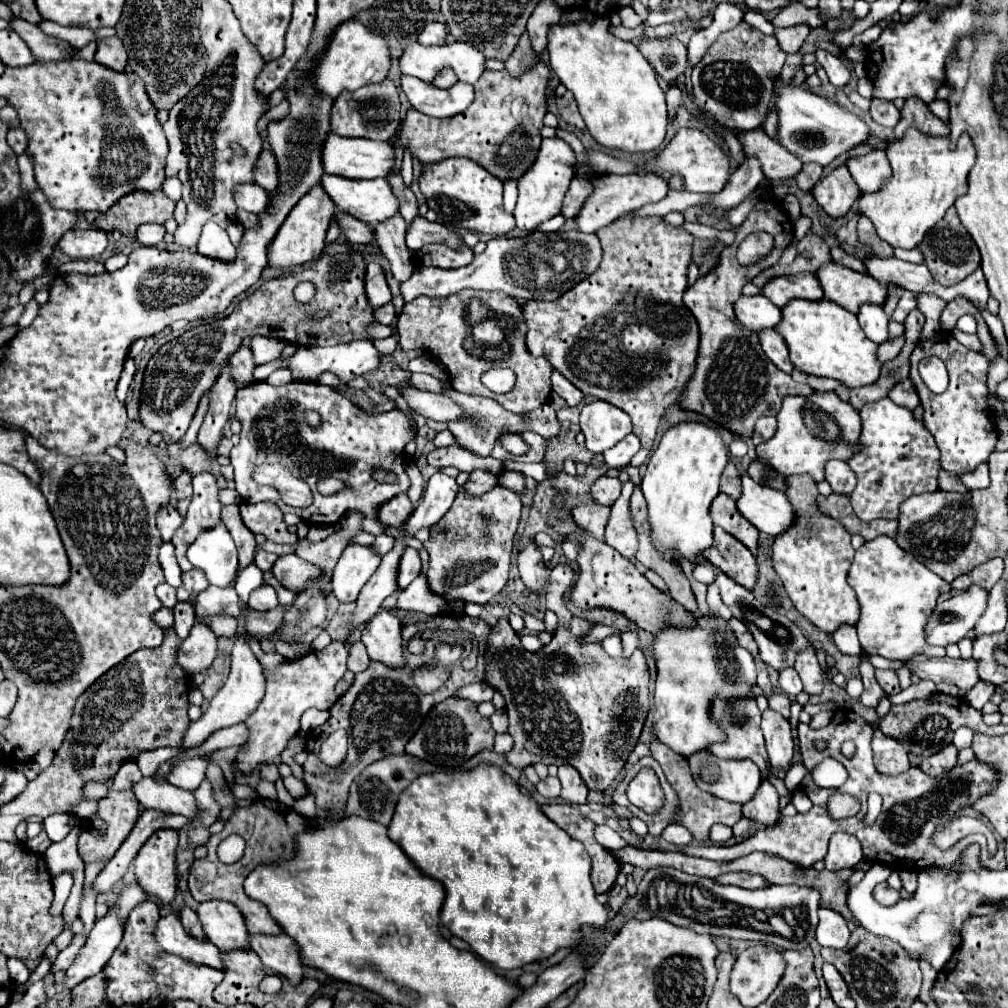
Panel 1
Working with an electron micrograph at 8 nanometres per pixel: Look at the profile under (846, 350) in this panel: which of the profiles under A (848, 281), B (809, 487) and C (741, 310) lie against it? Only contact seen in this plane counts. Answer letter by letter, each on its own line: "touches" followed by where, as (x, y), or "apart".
A: touches (840, 305)
B: apart
C: touches (781, 317)

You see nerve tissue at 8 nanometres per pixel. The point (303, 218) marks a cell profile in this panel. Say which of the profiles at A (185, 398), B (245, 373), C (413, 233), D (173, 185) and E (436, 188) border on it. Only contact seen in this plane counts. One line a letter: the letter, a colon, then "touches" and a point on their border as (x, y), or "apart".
A: touches (321, 253)
B: apart
C: apart
D: apart
E: apart

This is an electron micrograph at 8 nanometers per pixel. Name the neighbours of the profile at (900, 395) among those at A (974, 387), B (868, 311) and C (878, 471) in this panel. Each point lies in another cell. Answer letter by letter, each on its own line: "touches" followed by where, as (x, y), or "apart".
A: touches (915, 390)
B: apart
C: touches (899, 405)

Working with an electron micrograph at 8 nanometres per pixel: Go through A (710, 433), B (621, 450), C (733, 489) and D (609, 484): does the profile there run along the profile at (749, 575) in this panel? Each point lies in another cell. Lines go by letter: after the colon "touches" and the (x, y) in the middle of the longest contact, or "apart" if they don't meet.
A: touches (712, 541)
B: apart
C: apart
D: apart

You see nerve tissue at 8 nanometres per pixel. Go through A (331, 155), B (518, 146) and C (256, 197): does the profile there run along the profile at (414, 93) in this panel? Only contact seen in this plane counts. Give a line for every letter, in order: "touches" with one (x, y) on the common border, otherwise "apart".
A: apart
B: touches (446, 116)
C: apart

